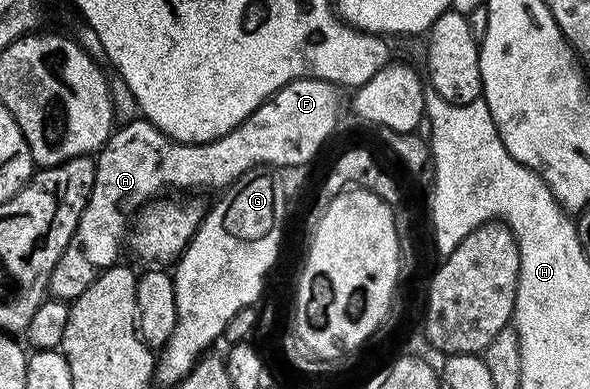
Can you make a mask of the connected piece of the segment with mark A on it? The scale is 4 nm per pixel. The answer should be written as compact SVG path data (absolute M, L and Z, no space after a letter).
M145 120L127 121L125 124L119 125L117 129L111 133L110 139L106 142L106 145L98 151L96 163L95 183L92 184L92 192L90 199L87 202L87 207L84 208L84 212L80 216L79 222L76 224L74 235L72 235L71 239L68 241L68 246L64 249L63 255L60 256L60 260L51 274L49 293L53 295L53 297L68 303L73 303L74 299L83 294L83 292L85 292L89 286L102 275L103 270L107 270L109 266L115 265L115 263L119 261L118 253L121 252L122 246L124 250L124 243L128 238L128 227L131 225L132 219L146 203L155 201L155 199L165 195L167 192L174 192L170 190L182 190L178 192L202 192L198 190L219 189L218 191L221 191L223 188L231 187L238 178L249 172L249 168L246 167L246 162L238 162L238 134L235 134L234 131L228 132L222 138L217 138L214 142L177 142L168 137L164 132L157 130L151 122Z

